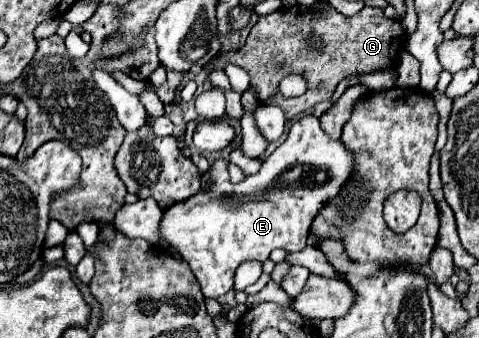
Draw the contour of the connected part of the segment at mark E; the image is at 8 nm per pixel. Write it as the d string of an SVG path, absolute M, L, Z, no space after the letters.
M306 115L292 123L286 141L262 163L262 169L242 183L230 183L228 167L224 159L214 159L208 169L208 187L196 195L174 203L162 215L158 237L176 247L184 261L188 261L194 277L200 283L204 297L218 299L234 287L234 273L244 261L266 261L272 249L286 249L288 253L302 251L308 243L308 227L324 201L332 199L346 183L352 171L352 155L340 141L330 139L314 115Z

